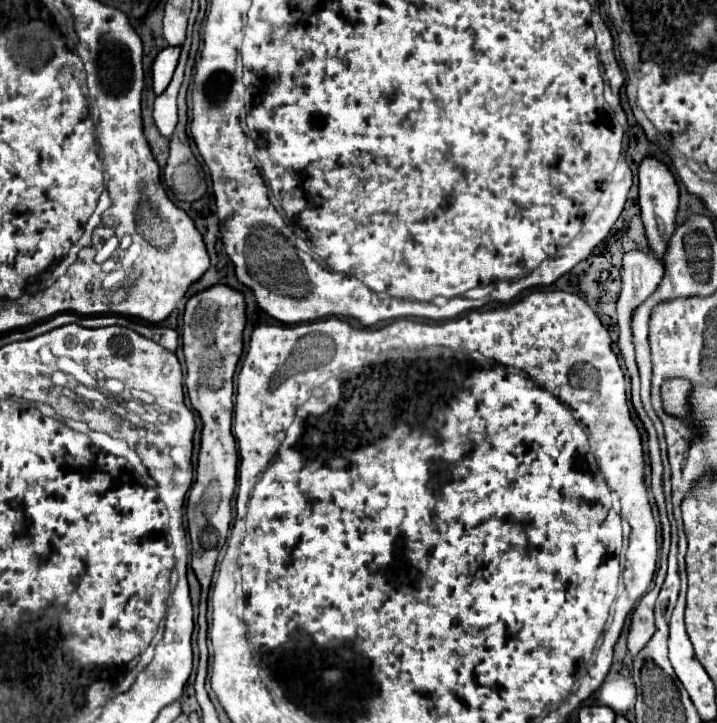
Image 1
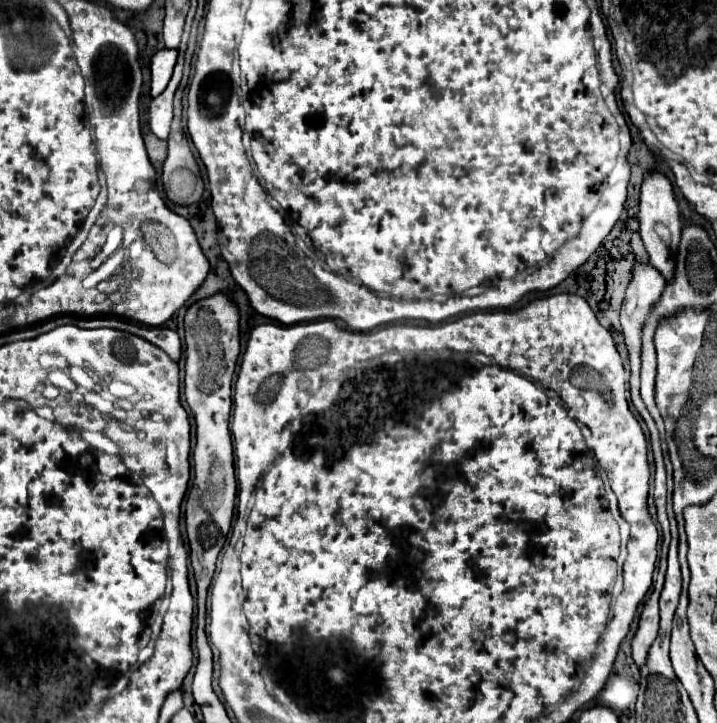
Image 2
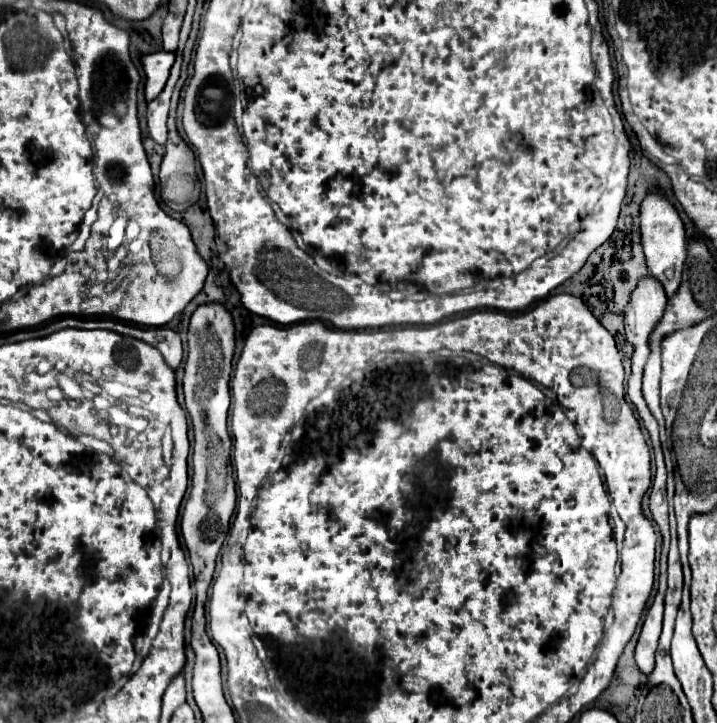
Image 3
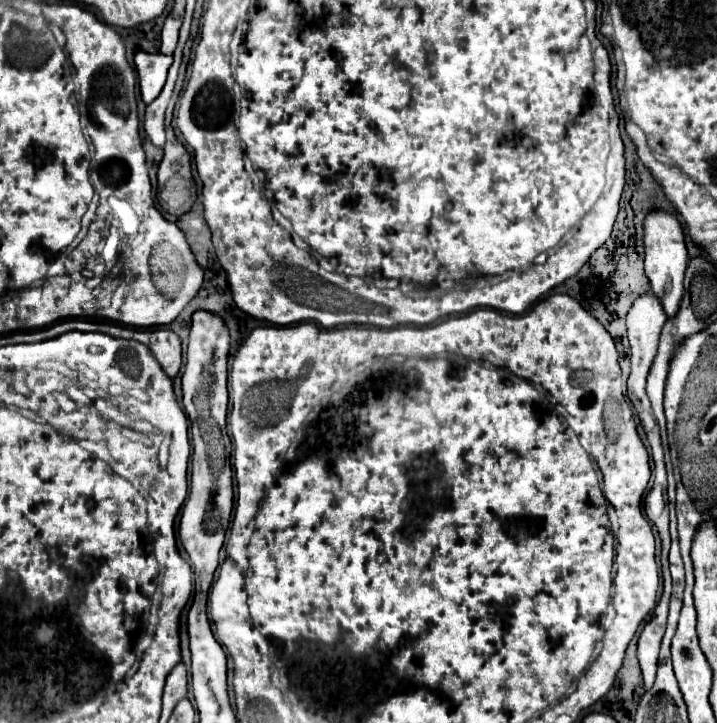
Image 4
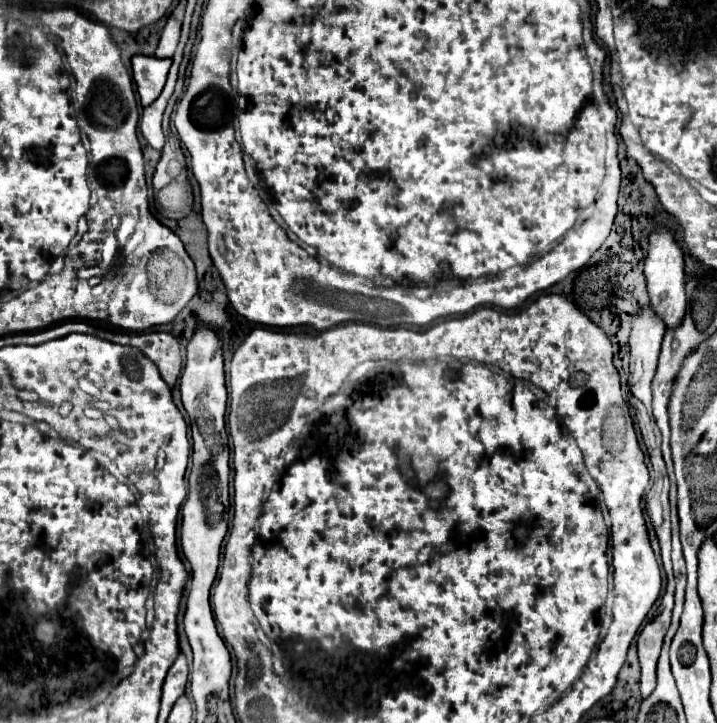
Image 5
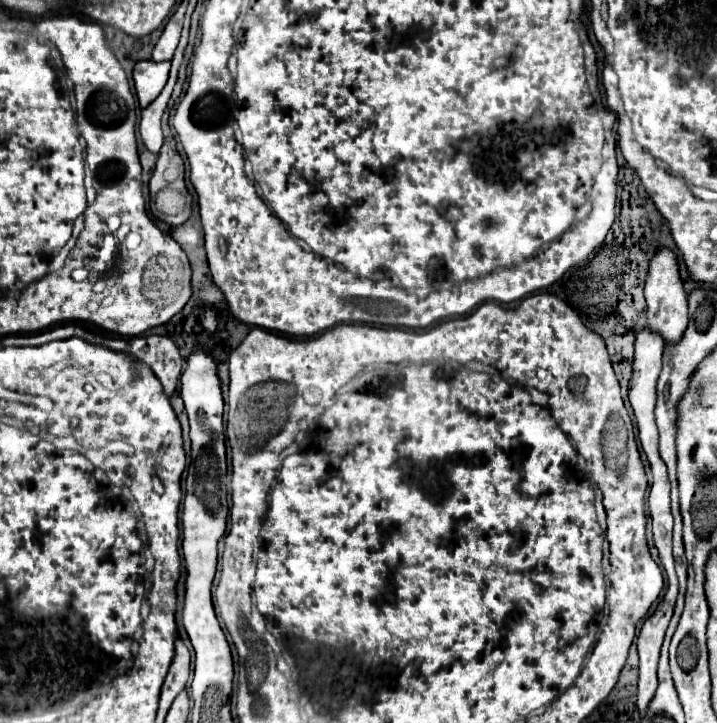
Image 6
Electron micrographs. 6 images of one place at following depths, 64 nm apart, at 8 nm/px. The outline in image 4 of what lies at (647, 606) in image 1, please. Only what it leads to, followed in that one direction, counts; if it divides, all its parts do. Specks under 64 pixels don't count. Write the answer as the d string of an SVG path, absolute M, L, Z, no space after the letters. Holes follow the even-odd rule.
M662 554L662 568L666 574L666 588L660 602L654 608L654 618L646 622L644 630L638 638L638 660L644 676L644 690L652 688L656 678L656 662L662 636L666 632L666 618L668 618L668 602L670 602L670 576L668 576L668 554Z

